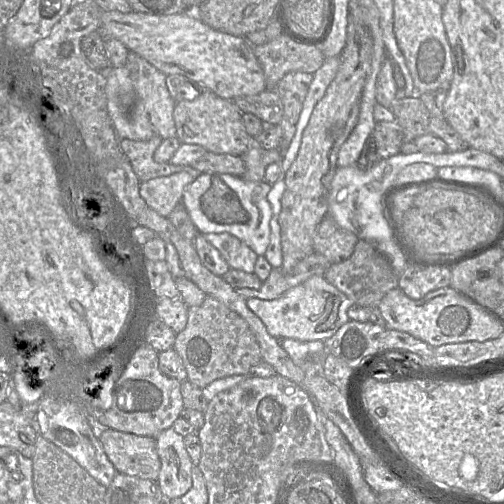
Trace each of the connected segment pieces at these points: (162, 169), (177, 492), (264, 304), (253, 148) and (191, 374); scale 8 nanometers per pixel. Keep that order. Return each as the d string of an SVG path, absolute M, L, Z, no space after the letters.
M153 137L147 141L119 140L119 147L130 160L132 169L140 182L157 177L169 176L181 171L189 173L198 172L191 166L172 165L169 162L157 163L153 156L162 141L160 137Z
M171 427L162 431L155 439L161 461L157 483L164 501L182 497L192 487L194 467L184 446L184 437Z
M313 275L277 299L250 298L246 300L246 304L264 323L269 334L278 340L290 338L302 342L324 342L349 321L347 311L354 302L329 283L323 275Z
M252 137L247 150L241 157L246 167L246 171L241 178L256 182L265 180L265 170L269 164L282 160L282 155L278 149L266 150Z
M206 296L204 302L198 307L188 307L187 325L183 331L176 334L173 348L183 361L187 380L201 389L217 379L233 375L248 375L251 367L262 361L260 346L248 323L212 296Z

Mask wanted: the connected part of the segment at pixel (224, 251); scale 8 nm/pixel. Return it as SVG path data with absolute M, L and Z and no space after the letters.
M208 233L203 236L221 253L230 268L254 273L258 255L242 240L229 233Z

